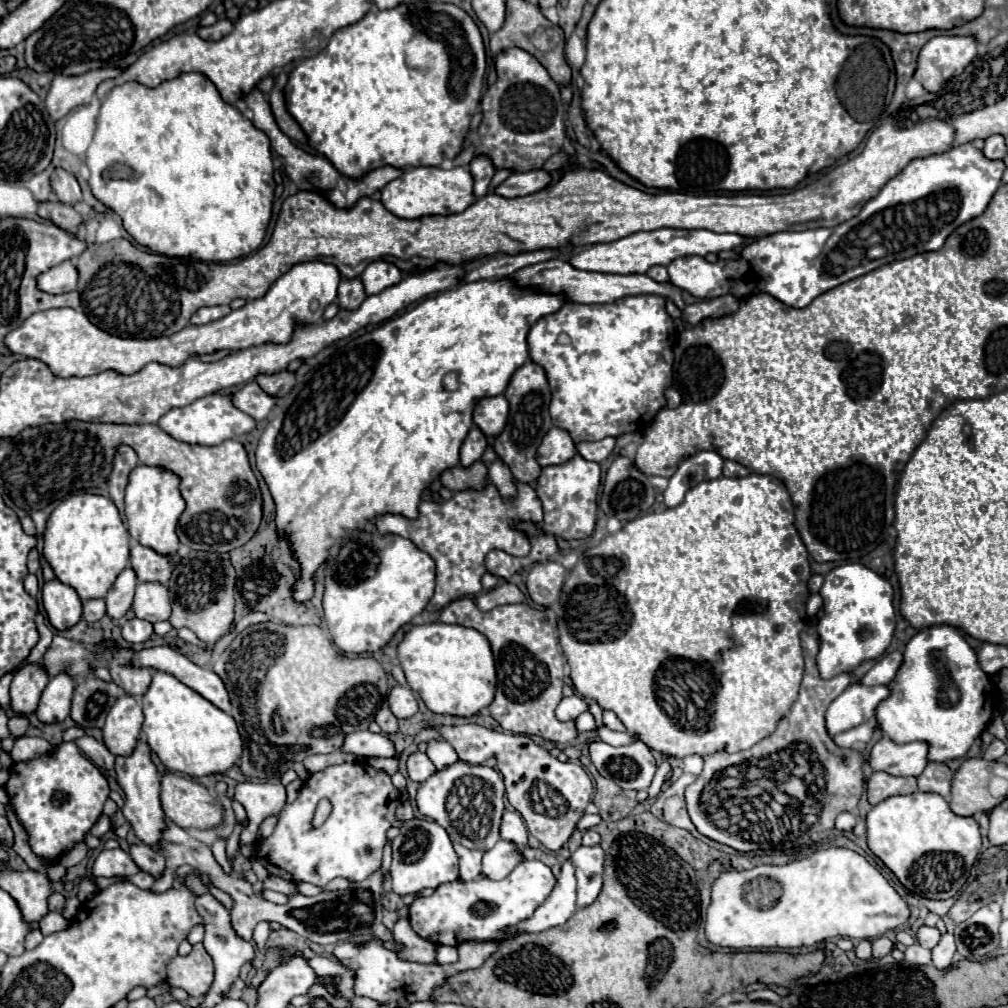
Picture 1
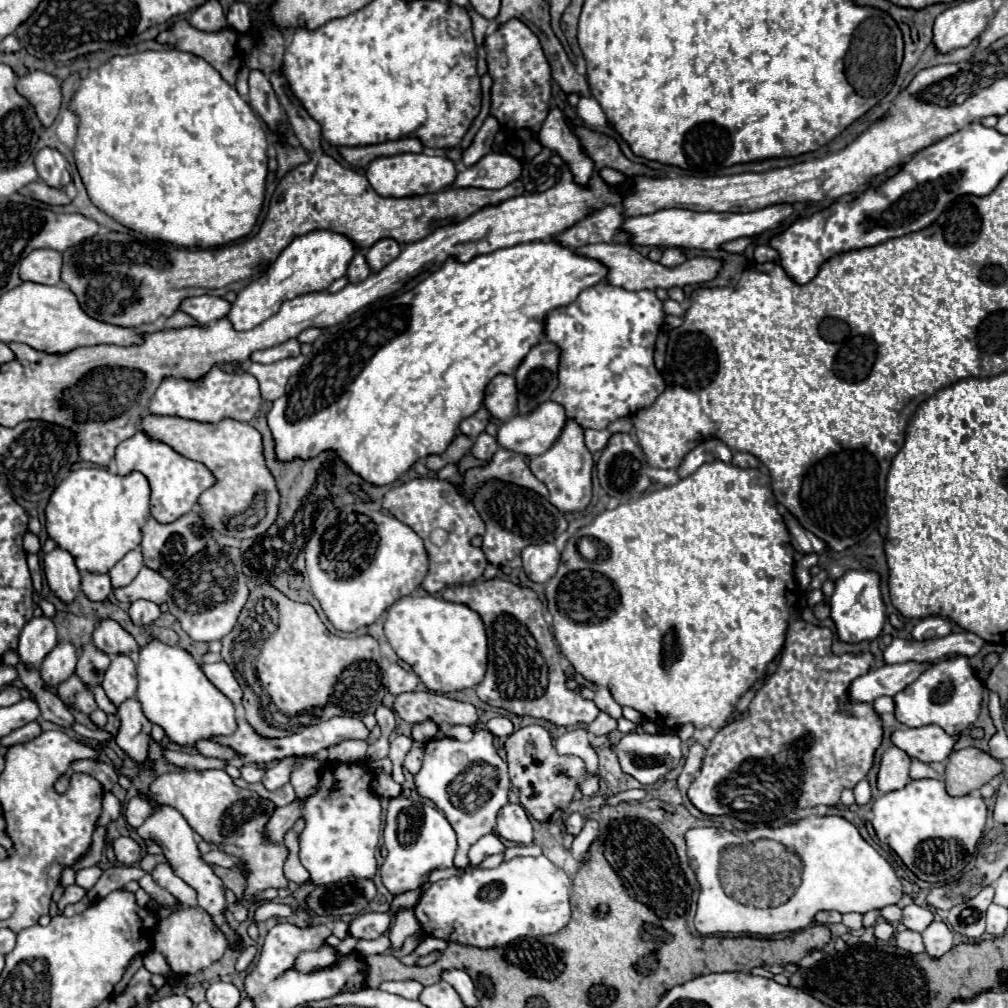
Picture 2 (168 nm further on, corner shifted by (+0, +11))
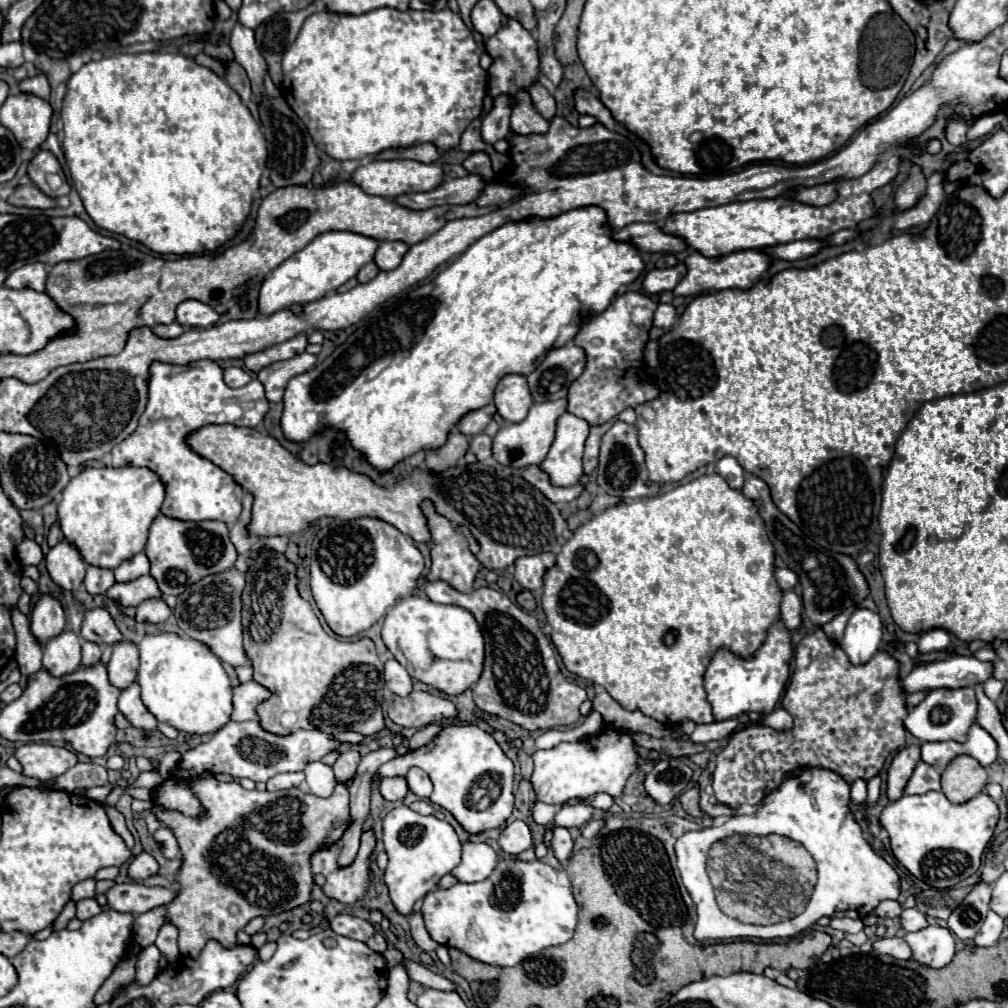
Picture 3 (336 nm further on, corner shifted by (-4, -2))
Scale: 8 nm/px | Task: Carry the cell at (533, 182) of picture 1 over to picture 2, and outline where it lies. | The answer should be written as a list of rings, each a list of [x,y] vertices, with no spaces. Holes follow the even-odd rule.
[[[485,154],[477,164],[457,174],[453,188],[503,188],[521,178],[521,162],[509,154]]]

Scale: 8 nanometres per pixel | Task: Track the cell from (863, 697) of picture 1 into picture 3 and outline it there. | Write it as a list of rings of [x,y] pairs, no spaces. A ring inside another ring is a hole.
[[[953,655],[925,667],[915,667],[905,679],[901,679],[901,689],[905,693],[917,693],[937,687],[973,687],[977,683],[985,683],[991,677],[991,671],[991,663],[981,663],[971,655]]]

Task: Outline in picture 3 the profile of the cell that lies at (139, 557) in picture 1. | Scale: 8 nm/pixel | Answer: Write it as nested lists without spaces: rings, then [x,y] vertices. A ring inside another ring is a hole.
[[[157,515],[149,529],[145,555],[151,561],[151,575],[155,577],[163,595],[181,595],[189,585],[197,583],[209,573],[219,573],[235,565],[237,551],[229,541],[229,529],[223,521],[177,521]]]

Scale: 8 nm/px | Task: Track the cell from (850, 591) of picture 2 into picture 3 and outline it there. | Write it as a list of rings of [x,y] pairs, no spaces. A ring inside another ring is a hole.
[[[857,609],[847,621],[845,635],[839,645],[853,665],[861,665],[867,663],[879,651],[881,637],[883,623],[879,613],[871,609]]]

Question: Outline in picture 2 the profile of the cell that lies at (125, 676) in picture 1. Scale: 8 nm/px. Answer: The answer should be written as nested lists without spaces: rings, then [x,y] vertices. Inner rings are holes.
[[[109,618],[99,620],[91,636],[93,636],[93,644],[97,644],[97,648],[101,648],[107,654],[139,652],[139,646],[133,640],[133,636],[115,620]]]

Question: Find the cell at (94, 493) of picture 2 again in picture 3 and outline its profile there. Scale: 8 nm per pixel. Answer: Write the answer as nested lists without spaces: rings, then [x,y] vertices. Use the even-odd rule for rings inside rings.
[[[87,467],[63,489],[63,499],[57,505],[57,523],[65,539],[77,545],[85,563],[115,569],[121,561],[127,561],[145,549],[147,531],[159,515],[163,499],[163,483],[149,469]]]

